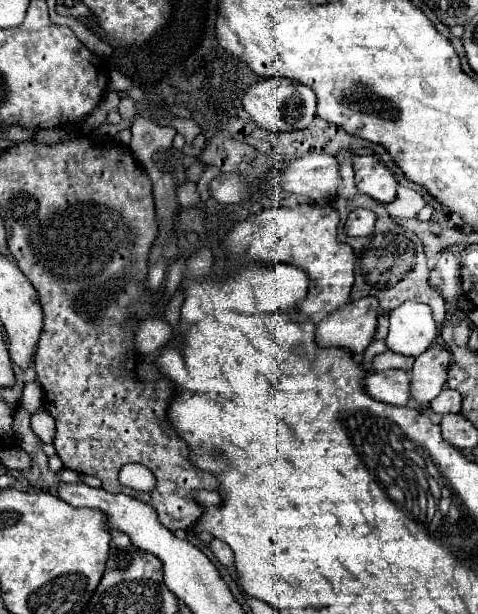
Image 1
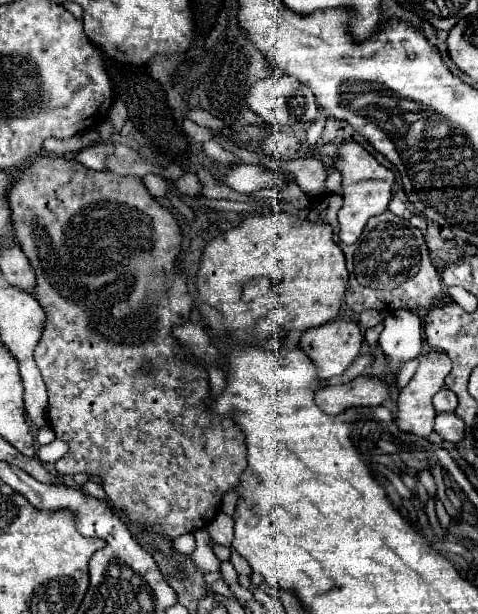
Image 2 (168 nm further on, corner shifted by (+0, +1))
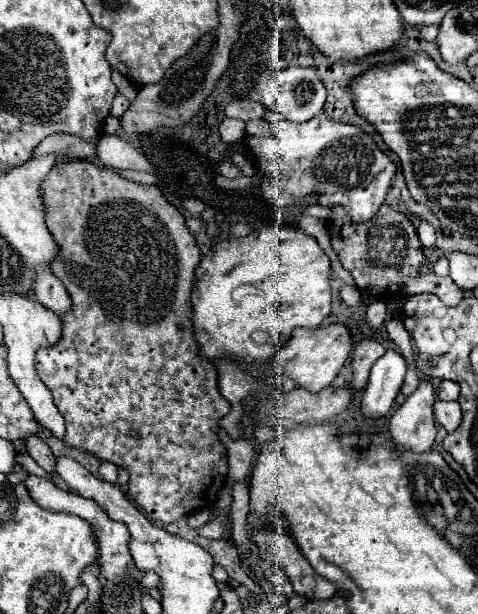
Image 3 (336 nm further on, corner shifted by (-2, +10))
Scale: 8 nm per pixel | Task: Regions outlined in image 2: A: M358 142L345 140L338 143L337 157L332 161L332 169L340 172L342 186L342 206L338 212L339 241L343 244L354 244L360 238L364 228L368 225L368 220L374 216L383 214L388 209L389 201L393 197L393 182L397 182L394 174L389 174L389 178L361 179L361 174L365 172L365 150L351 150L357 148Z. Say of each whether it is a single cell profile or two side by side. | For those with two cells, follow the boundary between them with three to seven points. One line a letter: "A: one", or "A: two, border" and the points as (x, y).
A: one

